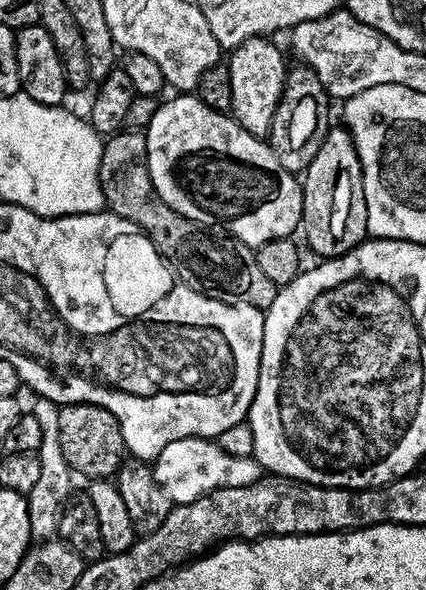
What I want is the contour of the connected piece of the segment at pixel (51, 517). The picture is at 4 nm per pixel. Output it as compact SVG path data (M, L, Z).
M36 397L33 402L33 405L30 405L30 411L42 427L42 447L38 447L36 452L38 480L35 481L34 488L26 496L32 541L43 543L53 540L60 532L60 517L73 496L71 493L74 474L72 468L66 463L66 455L62 455L62 435L58 431L60 406L45 397Z

